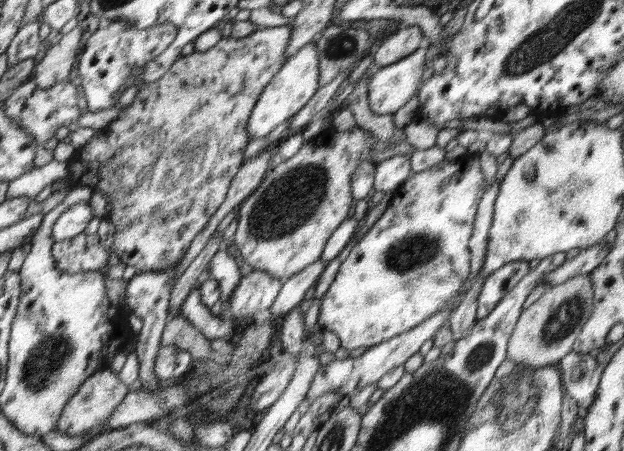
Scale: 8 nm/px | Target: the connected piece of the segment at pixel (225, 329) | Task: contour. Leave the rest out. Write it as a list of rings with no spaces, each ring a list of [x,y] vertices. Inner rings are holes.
[[[199,282],[193,287],[189,296],[186,297],[182,306],[181,316],[200,333],[203,333],[209,341],[218,339],[228,341],[237,333],[237,325],[235,326],[231,320],[223,320],[221,316],[215,317],[215,315],[210,313],[210,309],[201,303]]]

